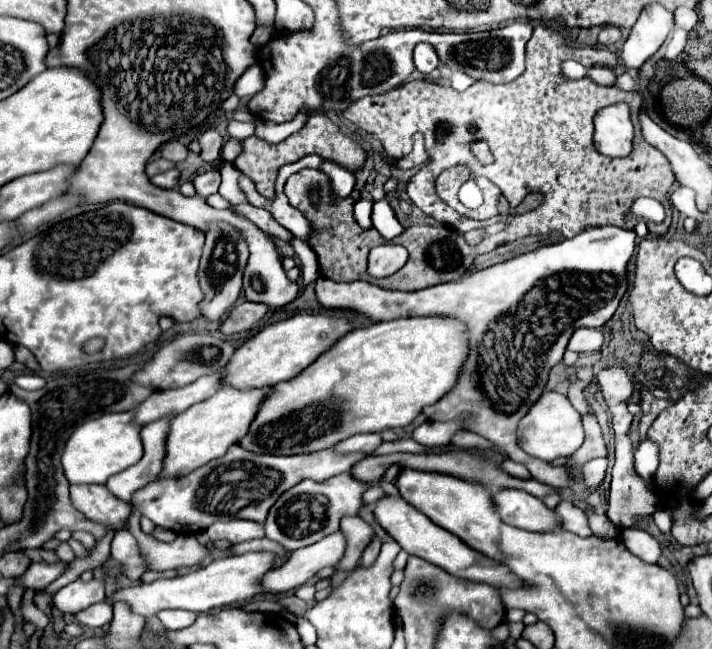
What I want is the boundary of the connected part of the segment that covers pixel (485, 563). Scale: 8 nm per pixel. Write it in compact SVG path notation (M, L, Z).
M382 496L374 504L374 516L376 516L376 522L388 532L392 540L400 544L404 552L428 560L444 568L452 576L460 576L460 578L474 580L474 582L486 582L490 586L506 586L506 588L518 586L518 580L510 574L506 564L482 556L480 552L468 548L460 538L456 538L448 530L434 526L432 520L428 520L422 512L418 512L418 508L414 508L410 502L402 500L402 496Z

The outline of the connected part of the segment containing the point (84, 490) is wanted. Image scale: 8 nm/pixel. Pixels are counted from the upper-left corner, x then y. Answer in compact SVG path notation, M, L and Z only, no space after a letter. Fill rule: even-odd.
M98 484L70 486L70 500L74 508L78 508L78 512L82 512L88 520L112 530L124 526L132 514L130 504L122 504L122 500L110 496L110 490L106 486Z

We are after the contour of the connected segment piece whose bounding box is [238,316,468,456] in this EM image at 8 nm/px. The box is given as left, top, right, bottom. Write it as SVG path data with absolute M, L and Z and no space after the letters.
M440 316L398 318L352 330L322 352L302 374L272 386L248 434L238 440L238 444L258 454L290 456L332 448L354 434L408 426L424 406L438 402L456 384L458 372L466 360L466 348L466 326L460 320Z

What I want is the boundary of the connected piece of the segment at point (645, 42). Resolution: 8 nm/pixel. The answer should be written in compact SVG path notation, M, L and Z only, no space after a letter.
M660 4L646 6L636 24L630 28L630 34L622 44L622 52L618 50L620 66L624 66L624 70L638 70L662 46L672 26L672 12L668 12Z

